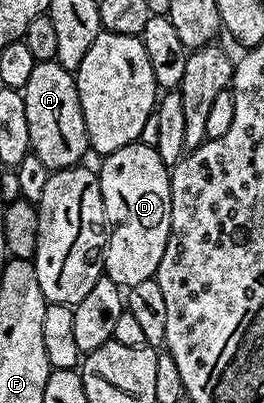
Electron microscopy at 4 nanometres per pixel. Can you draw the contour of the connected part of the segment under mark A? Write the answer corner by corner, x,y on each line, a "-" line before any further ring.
38,61
24,87
27,127
31,130
31,152
51,171
82,164
90,152
89,136
77,94
74,74
56,61

